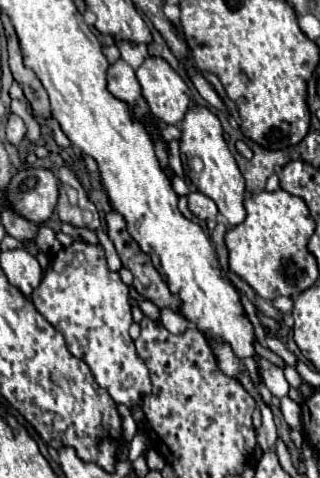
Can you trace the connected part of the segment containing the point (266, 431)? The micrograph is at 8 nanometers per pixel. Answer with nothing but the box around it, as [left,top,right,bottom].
[256,399,276,451]

